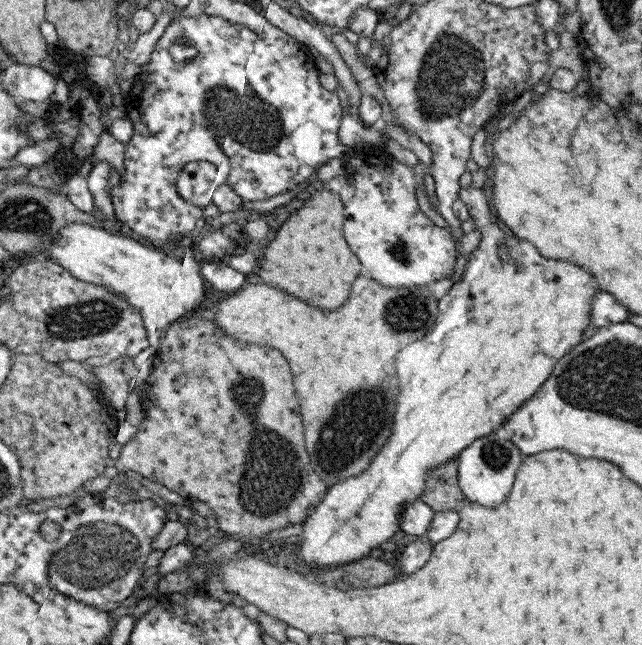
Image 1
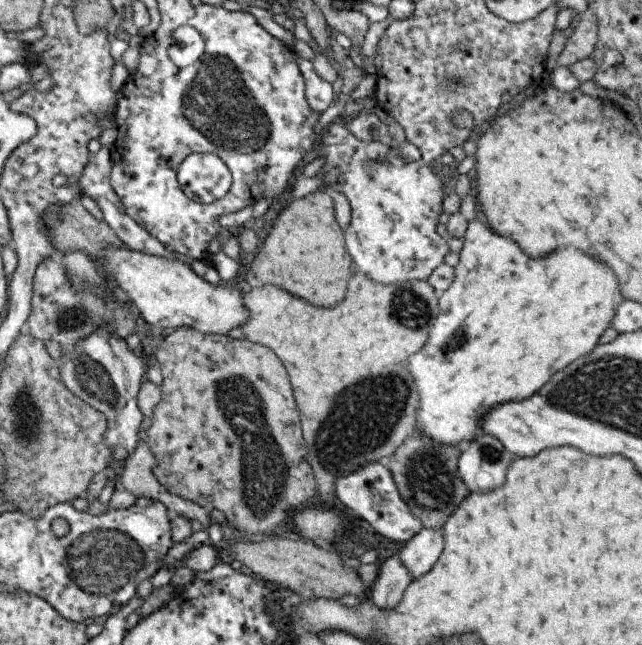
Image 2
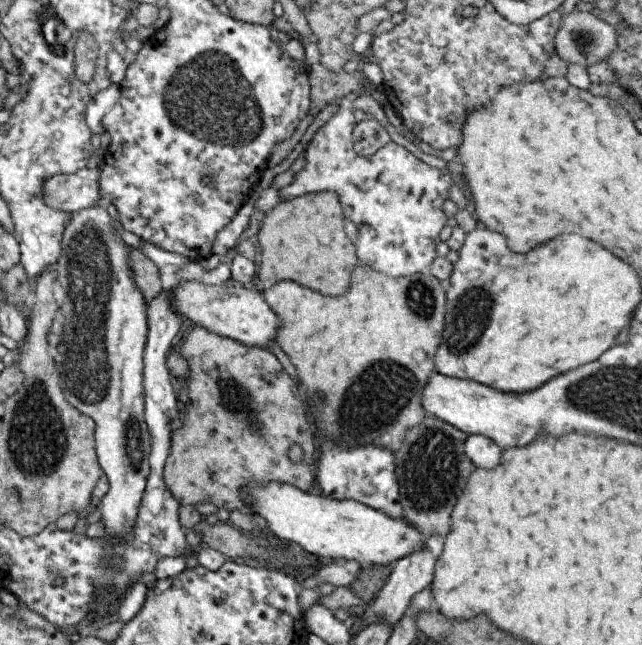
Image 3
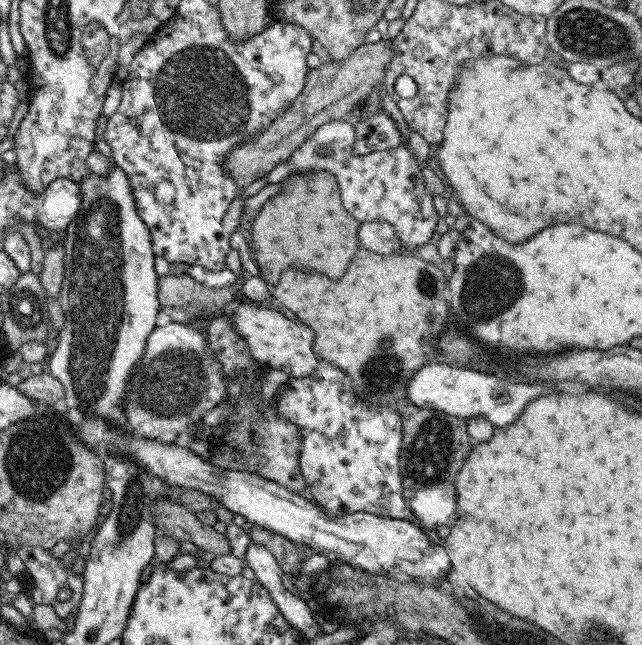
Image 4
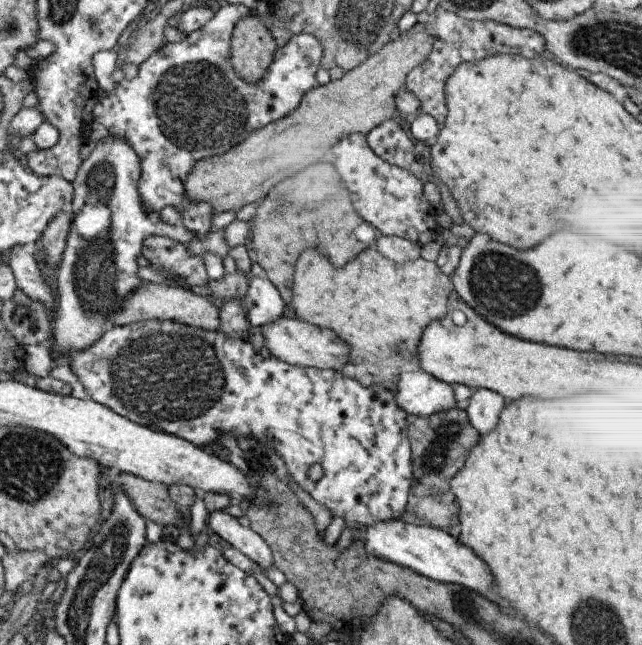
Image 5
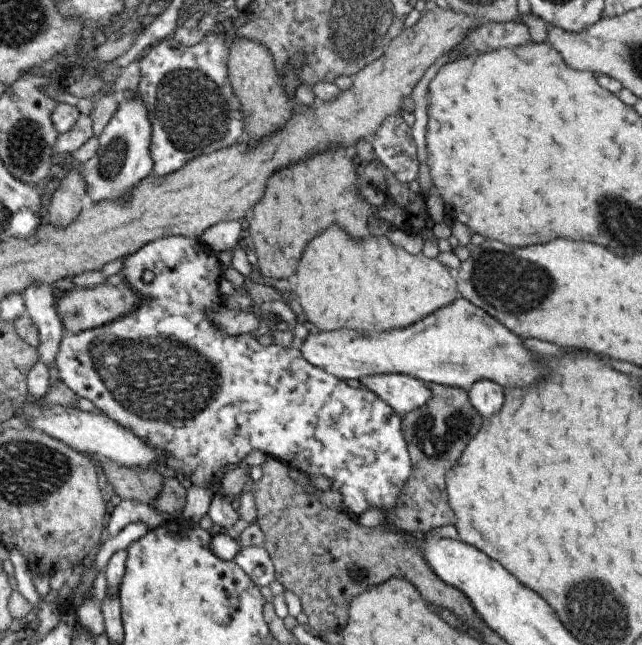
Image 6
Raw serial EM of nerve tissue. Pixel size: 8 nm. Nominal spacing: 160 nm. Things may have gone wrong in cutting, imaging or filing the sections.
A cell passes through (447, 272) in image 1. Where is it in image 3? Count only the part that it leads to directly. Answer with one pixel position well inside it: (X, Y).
(395, 200)

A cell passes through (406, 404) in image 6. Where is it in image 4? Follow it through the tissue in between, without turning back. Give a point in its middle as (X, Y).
(437, 387)

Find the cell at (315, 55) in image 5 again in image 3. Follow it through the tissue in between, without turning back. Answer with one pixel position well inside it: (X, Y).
(207, 100)

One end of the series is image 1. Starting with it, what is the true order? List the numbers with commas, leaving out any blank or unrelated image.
1, 2, 3, 4, 5, 6

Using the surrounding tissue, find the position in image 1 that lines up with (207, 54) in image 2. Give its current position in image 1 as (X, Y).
(204, 62)

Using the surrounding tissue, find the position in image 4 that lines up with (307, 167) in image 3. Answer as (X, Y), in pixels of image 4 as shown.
(302, 160)

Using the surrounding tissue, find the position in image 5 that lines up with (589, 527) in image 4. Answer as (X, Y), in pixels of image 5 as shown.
(594, 534)

